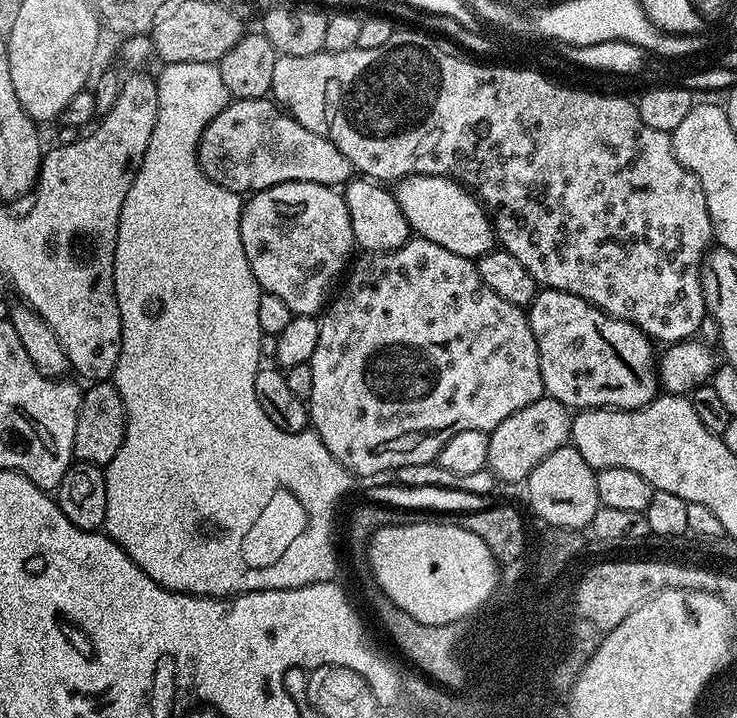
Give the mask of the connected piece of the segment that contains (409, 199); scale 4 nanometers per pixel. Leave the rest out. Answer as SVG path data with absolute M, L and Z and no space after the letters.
M406 176L395 185L394 195L398 206L402 206L402 214L406 218L409 229L419 239L429 240L438 246L446 246L450 254L479 258L497 247L496 232L492 229L492 221L485 205L469 189L458 180L448 176Z

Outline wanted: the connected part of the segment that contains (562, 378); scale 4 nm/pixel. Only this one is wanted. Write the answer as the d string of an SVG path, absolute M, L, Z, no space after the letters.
M540 288L536 293L536 297L528 305L526 315L530 322L530 330L538 342L538 366L542 366L544 391L558 402L565 404L569 410L583 410L585 408L645 408L651 400L656 399L658 395L658 352L657 349L652 349L655 348L653 341L649 340L647 334L642 330L638 330L638 326L634 326L625 320L614 318L574 294L566 294L553 288Z

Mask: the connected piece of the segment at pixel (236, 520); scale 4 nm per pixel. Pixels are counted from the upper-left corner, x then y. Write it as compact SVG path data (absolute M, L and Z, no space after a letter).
M178 62L164 64L160 76L155 77L158 86L158 122L154 134L150 134L150 146L130 190L126 202L122 202L122 214L118 222L118 242L114 250L114 290L118 310L122 318L122 350L118 354L116 368L110 377L118 394L124 399L126 430L124 441L114 458L104 468L106 478L106 518L103 531L138 567L150 574L154 582L172 592L185 592L191 596L241 596L244 592L258 590L286 590L301 588L307 584L327 584L336 577L336 548L332 545L332 515L340 499L348 492L354 481L353 473L343 468L326 450L322 438L315 431L283 432L266 418L266 410L258 402L254 390L254 378L262 366L260 340L262 333L258 326L258 302L262 295L260 283L250 270L246 250L242 246L240 214L241 193L232 192L214 182L200 168L198 153L200 135L206 126L228 103L230 95L223 84L222 74L216 64L202 62Z

